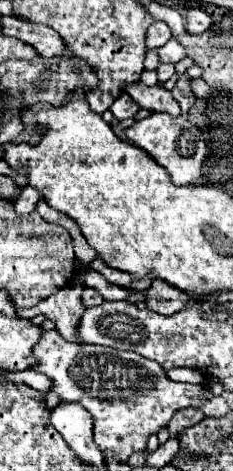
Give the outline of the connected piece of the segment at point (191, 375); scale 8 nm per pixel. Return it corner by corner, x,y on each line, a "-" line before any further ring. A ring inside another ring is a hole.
172,368
166,372
168,378
172,378
174,382
204,382
204,376
194,370
188,370
188,368

